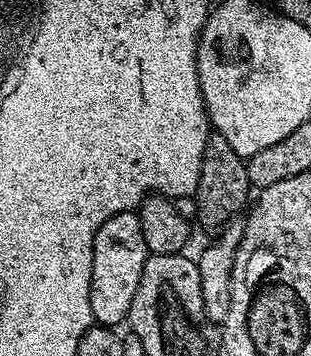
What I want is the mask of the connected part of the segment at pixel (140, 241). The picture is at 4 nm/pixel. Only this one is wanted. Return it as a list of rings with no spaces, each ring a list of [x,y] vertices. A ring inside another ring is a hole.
[[[138,212],[118,213],[105,219],[105,223],[101,223],[101,227],[93,239],[93,275],[91,276],[91,290],[89,291],[91,319],[96,326],[119,327],[122,321],[124,324],[130,318],[133,295],[137,295],[137,287],[141,283],[141,271],[145,267],[148,256],[145,247],[145,235],[141,235]]]

